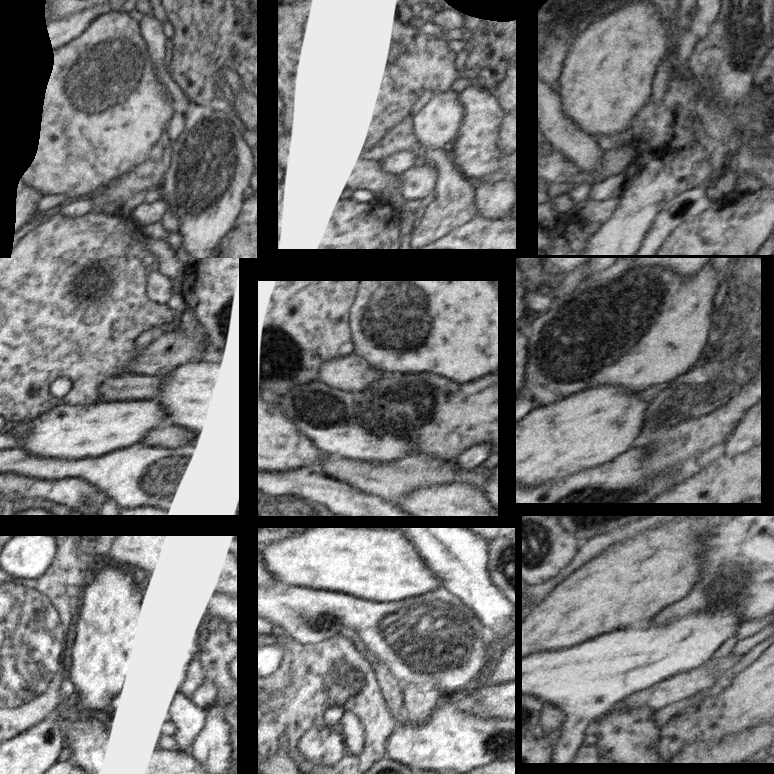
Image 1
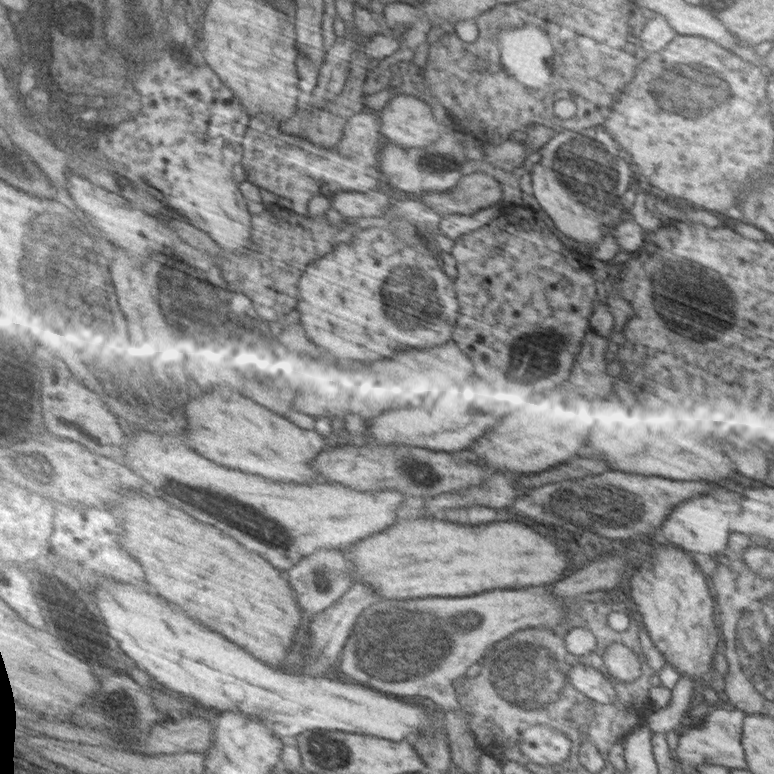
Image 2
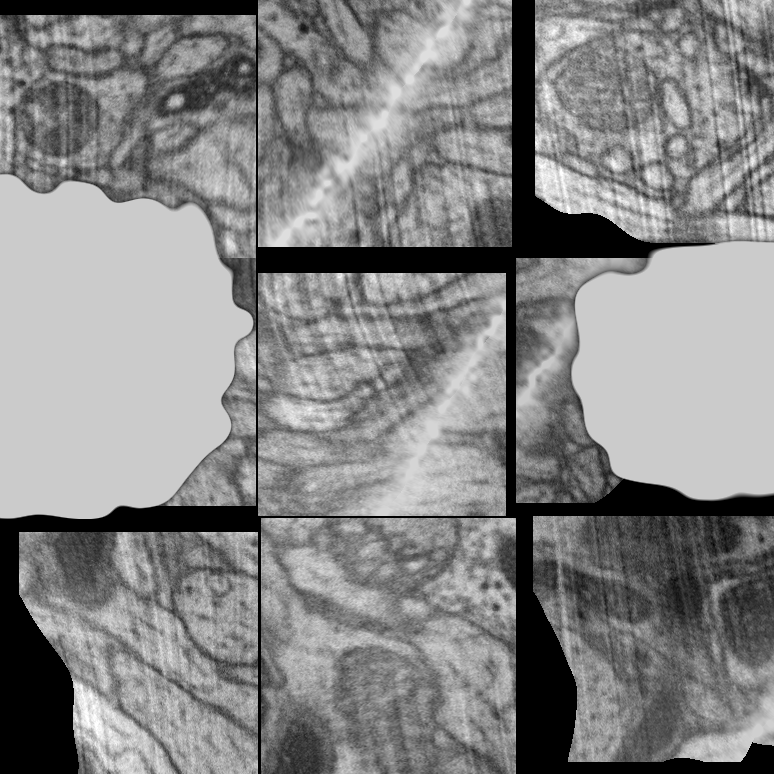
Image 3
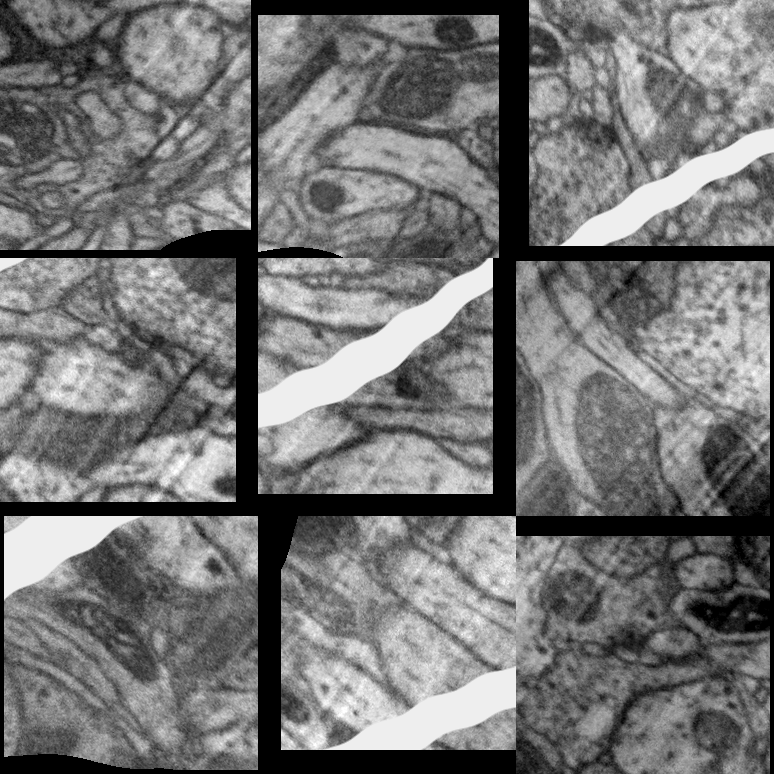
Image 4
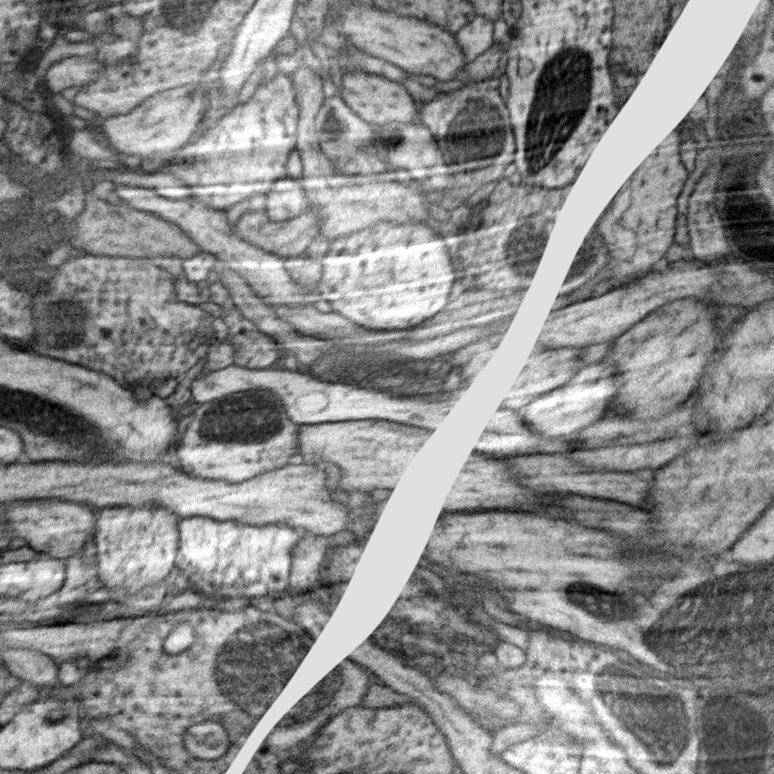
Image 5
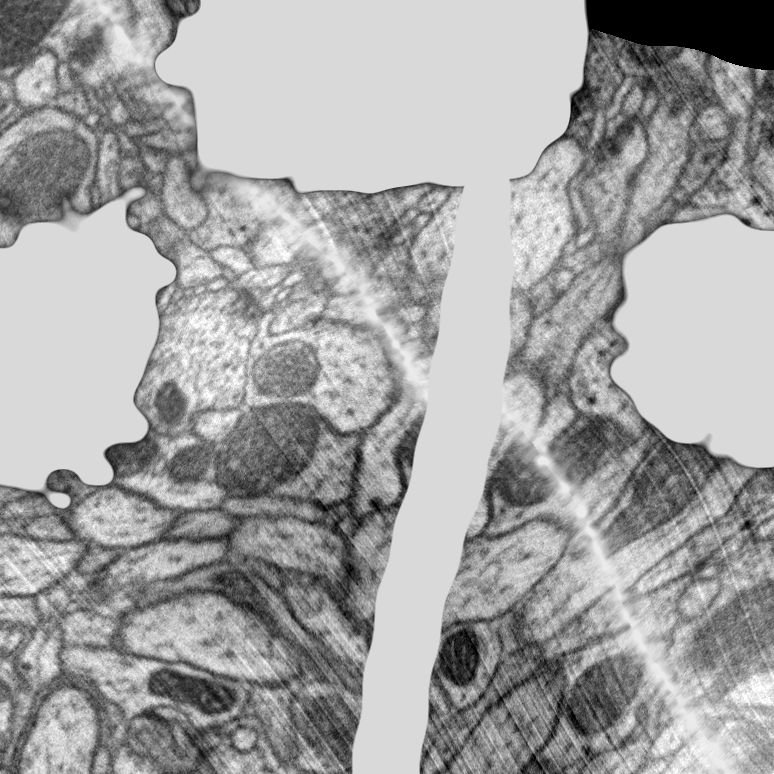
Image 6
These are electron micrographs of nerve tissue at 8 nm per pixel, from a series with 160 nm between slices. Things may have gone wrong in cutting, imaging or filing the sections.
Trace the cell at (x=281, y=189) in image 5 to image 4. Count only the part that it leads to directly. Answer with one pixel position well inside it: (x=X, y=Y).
(x=581, y=72)

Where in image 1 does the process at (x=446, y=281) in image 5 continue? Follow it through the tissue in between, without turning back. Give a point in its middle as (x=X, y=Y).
(x=443, y=314)

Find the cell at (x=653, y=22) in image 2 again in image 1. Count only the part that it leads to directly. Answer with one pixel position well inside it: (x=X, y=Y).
(x=151, y=30)

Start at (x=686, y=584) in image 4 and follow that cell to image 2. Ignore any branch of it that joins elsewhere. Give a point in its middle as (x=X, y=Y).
(x=406, y=120)

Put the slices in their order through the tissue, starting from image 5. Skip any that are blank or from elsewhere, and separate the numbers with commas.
5, 3, 4, 2, 1, 6

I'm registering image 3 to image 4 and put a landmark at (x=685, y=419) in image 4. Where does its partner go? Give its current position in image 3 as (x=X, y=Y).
(x=485, y=666)

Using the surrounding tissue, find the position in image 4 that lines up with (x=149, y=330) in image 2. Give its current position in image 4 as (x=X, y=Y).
(x=698, y=499)

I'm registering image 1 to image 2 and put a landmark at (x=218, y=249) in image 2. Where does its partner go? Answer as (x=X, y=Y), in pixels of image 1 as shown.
(x=653, y=241)

